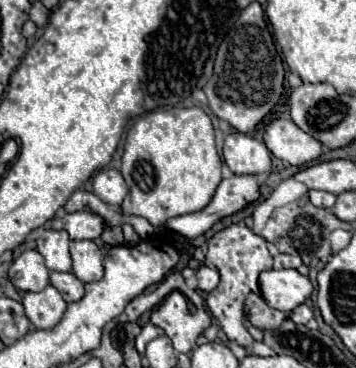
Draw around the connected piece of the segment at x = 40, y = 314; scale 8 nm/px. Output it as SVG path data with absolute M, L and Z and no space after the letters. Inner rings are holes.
M49 284L41 292L27 292L23 296L23 308L27 318L35 328L53 328L65 314L65 300L61 294Z

